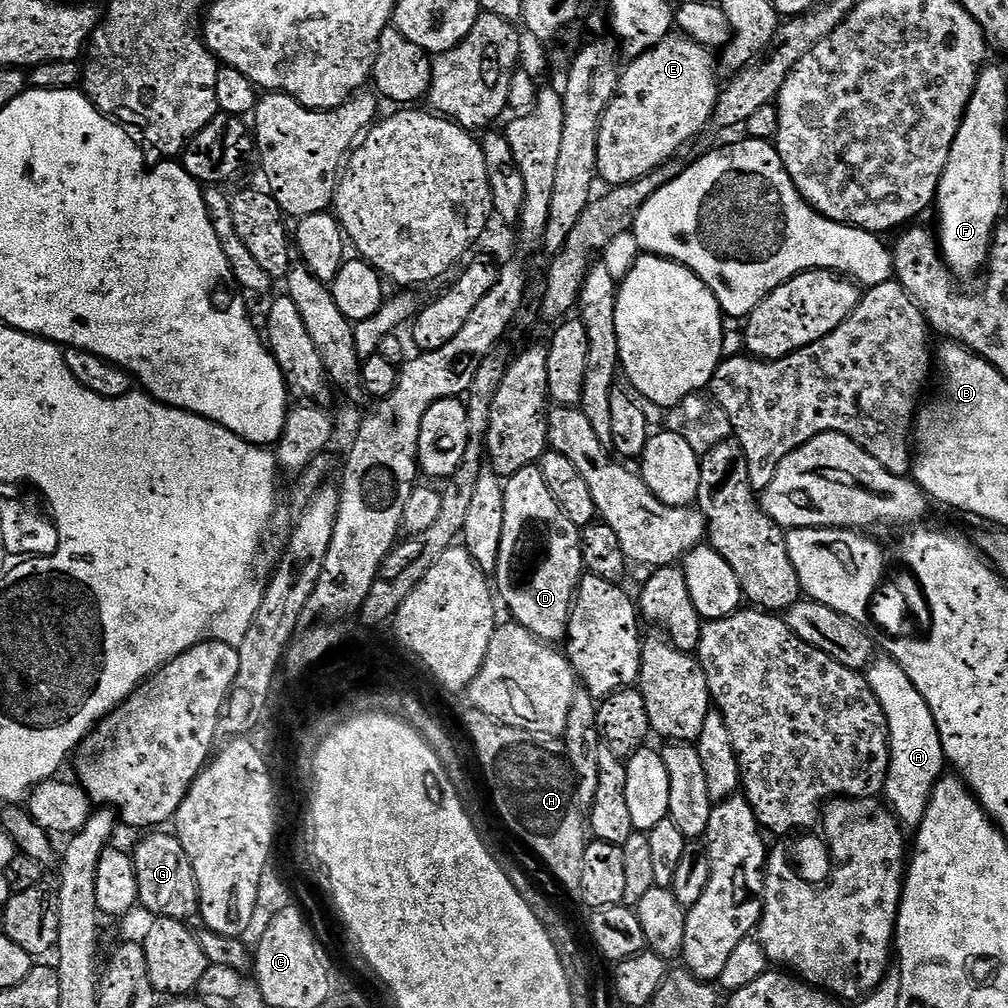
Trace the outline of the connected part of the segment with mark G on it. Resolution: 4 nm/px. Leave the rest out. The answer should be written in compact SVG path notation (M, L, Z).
M164 830L157 831L155 834L148 834L144 841L137 846L136 852L131 853L134 862L134 870L138 878L138 894L140 895L139 903L144 904L148 912L153 912L153 917L174 918L175 920L191 921L191 916L195 917L200 911L200 891L198 882L194 878L194 866L191 858L182 850L182 842L177 840L175 835L164 833Z

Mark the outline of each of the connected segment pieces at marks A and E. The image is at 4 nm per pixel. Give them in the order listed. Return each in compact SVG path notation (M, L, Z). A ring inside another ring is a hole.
M895 659L880 660L867 669L868 685L874 690L888 723L888 744L892 747L892 761L888 767L888 778L884 783L883 795L888 796L887 803L891 811L905 829L920 827L922 818L928 809L932 792L940 777L945 775L946 761L944 747L934 722L934 714L924 695L916 689L914 682L902 670Z
M672 34L667 39L661 41L654 49L637 56L627 68L623 71L620 78L620 91L616 93L616 97L610 102L610 106L604 111L604 118L600 123L600 134L598 140L598 166L596 167L599 179L605 180L608 186L619 186L621 184L632 184L635 180L641 180L644 176L648 176L651 172L656 172L666 163L675 161L676 155L699 134L700 131L707 129L711 125L712 118L716 114L716 105L720 99L722 91L721 85L716 85L716 64L718 68L718 60L716 60L709 49L704 48L698 42L688 39L683 34Z

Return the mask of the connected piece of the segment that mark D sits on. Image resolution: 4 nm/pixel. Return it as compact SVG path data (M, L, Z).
M538 466L518 470L518 474L507 477L504 484L504 529L500 547L498 592L504 595L512 611L511 619L533 632L540 640L560 642L568 635L568 620L572 617L580 581L586 572L581 533L581 529L576 528L570 518L566 518L554 494L550 494L550 486L546 486L546 478Z

